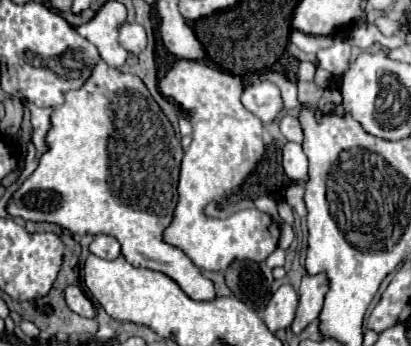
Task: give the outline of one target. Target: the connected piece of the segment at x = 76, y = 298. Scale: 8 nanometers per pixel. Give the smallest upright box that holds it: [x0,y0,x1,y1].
[64,285,94,317]

